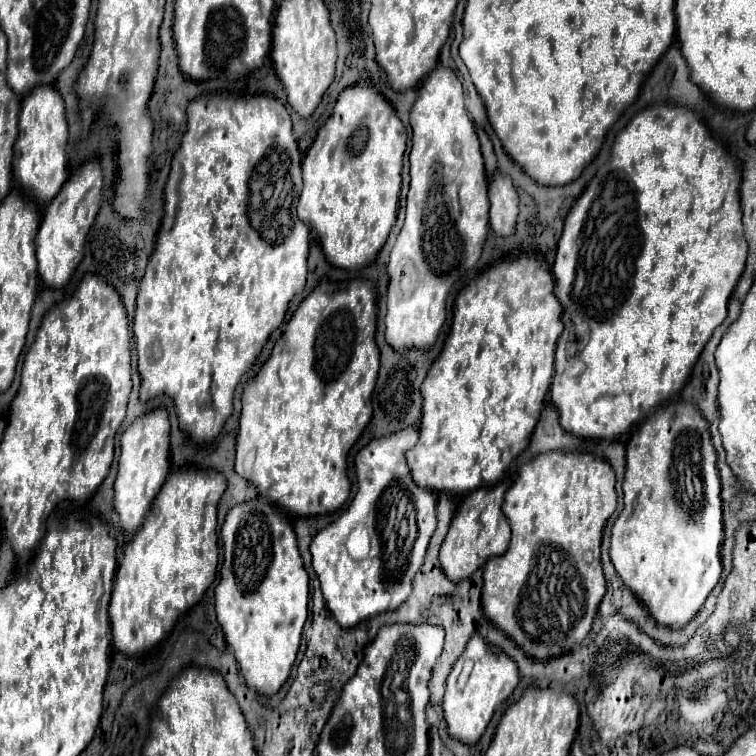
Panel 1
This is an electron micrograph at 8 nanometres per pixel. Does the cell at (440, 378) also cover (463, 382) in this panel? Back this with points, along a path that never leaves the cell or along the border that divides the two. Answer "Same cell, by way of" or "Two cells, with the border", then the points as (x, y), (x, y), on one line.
Same cell, by way of (447, 387)

